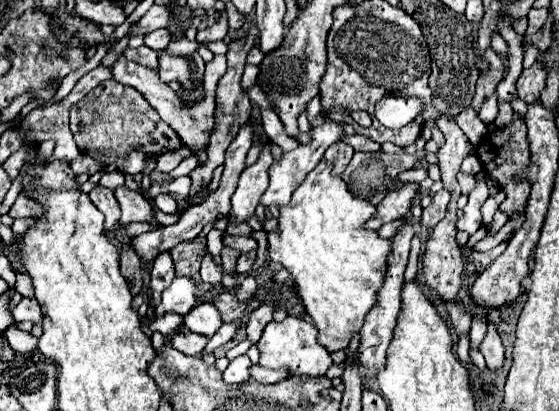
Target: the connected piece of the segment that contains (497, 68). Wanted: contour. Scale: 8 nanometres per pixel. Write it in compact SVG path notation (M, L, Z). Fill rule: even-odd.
M492 49L486 53L486 57L492 61L490 63L490 73L488 75L482 75L480 79L478 79L478 83L476 83L476 95L474 95L474 99L472 99L472 109L478 113L478 109L482 107L482 103L490 97L490 95L494 95L494 91L496 91L496 85L502 81L502 77L504 77L504 71L506 71L506 65L504 65L504 61L498 57L498 53L494 53Z

